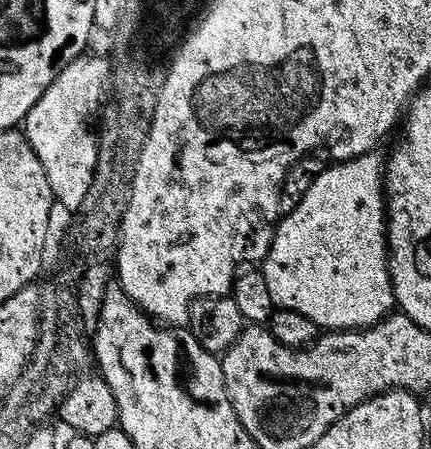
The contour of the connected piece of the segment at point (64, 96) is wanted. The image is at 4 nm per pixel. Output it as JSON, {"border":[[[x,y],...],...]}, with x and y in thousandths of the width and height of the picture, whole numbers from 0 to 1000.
{"border":[[[183,125],[158,140],[130,169],[130,178],[121,178],[116,194],[93,214],[93,223],[84,223],[84,232],[56,265],[56,296],[111,392],[111,410],[121,419],[132,457],[155,459],[162,472],[179,470],[202,448],[206,414],[216,408],[230,310],[218,290],[209,292],[209,252],[230,243],[232,229],[248,216],[255,189],[258,140],[237,125],[200,127]]]}

